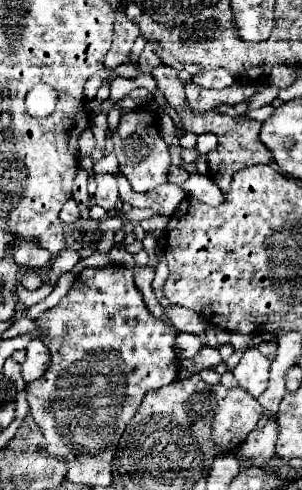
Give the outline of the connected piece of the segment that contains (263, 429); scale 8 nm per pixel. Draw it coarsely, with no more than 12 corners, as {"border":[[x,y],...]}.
{"border":[[277,416],[261,418],[239,448],[241,460],[265,466],[275,454]]}

